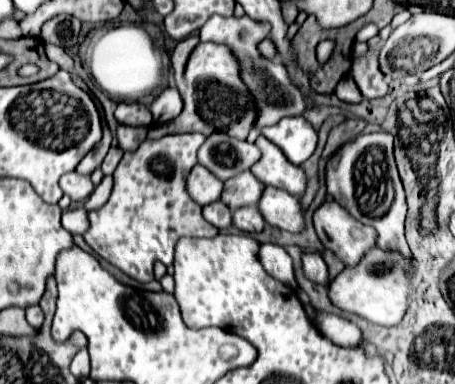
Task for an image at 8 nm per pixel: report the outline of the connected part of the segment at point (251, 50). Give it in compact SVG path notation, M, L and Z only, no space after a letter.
M215 16L209 22L205 22L205 26L201 28L201 42L227 44L227 46L231 46L231 50L239 58L239 62L243 66L243 80L249 82L251 90L255 90L255 98L259 98L259 102L257 102L259 104L259 122L255 124L255 128L277 124L283 116L299 116L307 108L303 94L295 88L287 70L281 64L265 60L259 54L257 44L263 38L267 38L267 26L259 26L259 22L251 22L247 16L243 16L243 18L219 18L219 16Z

